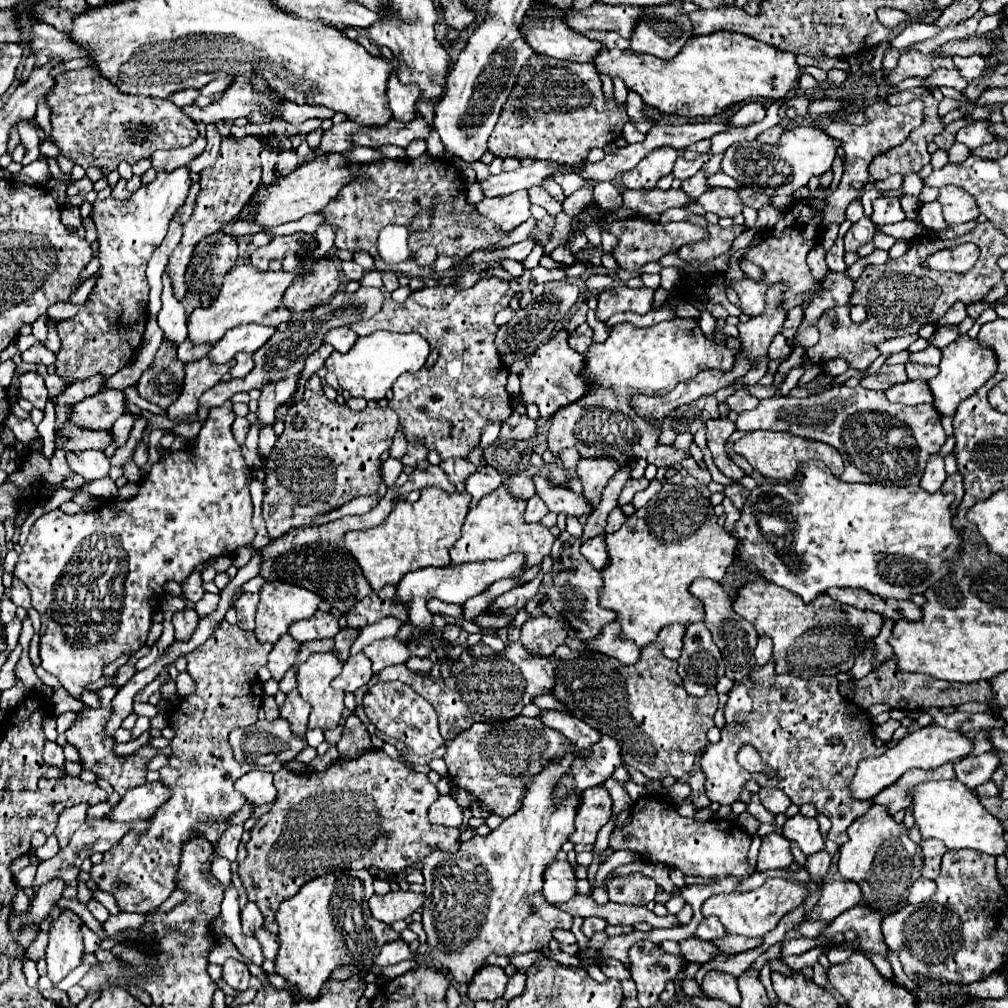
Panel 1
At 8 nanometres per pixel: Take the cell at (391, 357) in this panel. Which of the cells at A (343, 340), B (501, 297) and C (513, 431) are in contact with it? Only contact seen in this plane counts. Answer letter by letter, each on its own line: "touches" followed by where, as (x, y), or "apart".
A: touches (348, 349)
B: touches (400, 333)
C: apart

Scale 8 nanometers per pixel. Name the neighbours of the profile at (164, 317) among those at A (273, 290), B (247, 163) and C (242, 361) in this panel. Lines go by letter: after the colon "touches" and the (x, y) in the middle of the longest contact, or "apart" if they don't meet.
A: touches (186, 328)
B: touches (171, 287)
C: apart

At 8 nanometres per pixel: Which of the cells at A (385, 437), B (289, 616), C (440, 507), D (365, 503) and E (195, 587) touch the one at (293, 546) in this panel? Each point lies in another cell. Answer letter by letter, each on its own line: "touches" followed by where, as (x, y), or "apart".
A: touches (290, 529)
B: touches (297, 585)
C: touches (353, 556)
D: touches (346, 515)
E: apart

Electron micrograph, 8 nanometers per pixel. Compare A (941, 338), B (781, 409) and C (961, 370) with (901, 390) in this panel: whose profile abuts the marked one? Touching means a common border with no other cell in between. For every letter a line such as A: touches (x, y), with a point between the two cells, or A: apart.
A: apart
B: touches (903, 402)
C: touches (929, 391)

